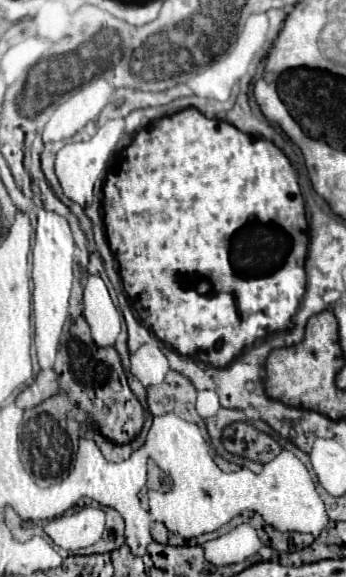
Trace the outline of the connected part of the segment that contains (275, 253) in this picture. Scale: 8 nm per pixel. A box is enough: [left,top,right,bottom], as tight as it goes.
[104,109,308,367]

